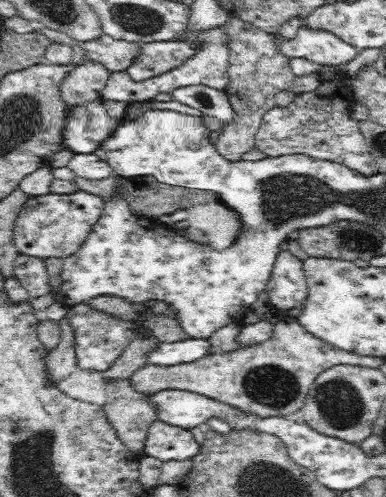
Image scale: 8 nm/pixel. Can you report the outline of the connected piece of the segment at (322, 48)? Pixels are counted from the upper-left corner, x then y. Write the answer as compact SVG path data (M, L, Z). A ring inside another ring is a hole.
M307 26L301 27L290 40L282 40L279 34L271 38L283 56L307 59L317 64L336 64L339 67L351 62L359 52L357 47L347 44L332 32Z

